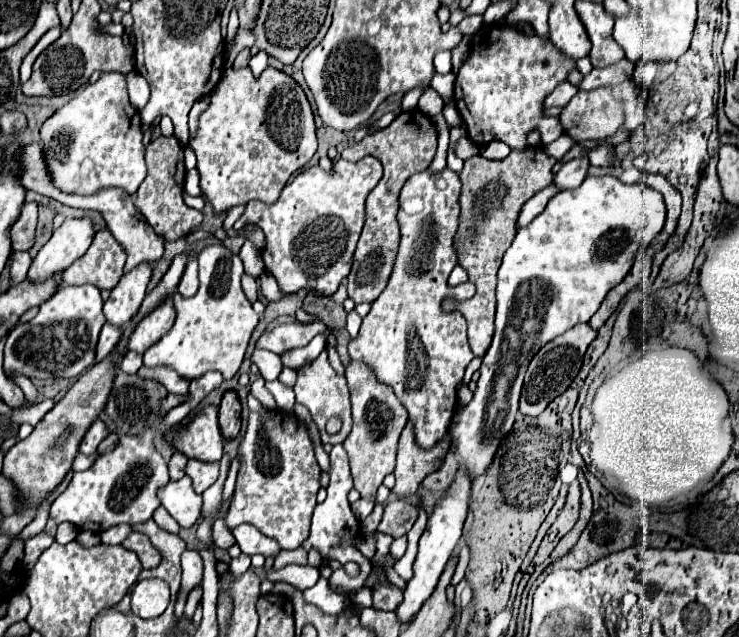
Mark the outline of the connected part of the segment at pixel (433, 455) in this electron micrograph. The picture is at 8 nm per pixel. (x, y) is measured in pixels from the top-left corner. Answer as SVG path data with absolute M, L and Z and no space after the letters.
M406 424L400 436L400 444L398 444L398 458L396 458L396 470L394 470L396 486L392 488L392 492L398 498L408 498L416 494L426 472L432 470L432 466L434 470L438 468L436 462L444 456L444 452L448 450L448 444L450 444L450 436L438 442L432 450L420 450L416 446L412 426Z

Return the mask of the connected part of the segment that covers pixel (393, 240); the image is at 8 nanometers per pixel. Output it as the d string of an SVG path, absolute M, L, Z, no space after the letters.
M414 108L408 112L400 112L394 122L382 130L376 130L364 136L360 142L352 142L348 148L342 150L342 158L348 162L356 162L368 154L376 156L384 166L384 176L378 182L378 188L366 200L366 222L354 252L352 270L348 274L348 296L360 302L374 302L376 296L386 288L390 278L390 268L394 268L394 256L398 252L398 192L402 184L414 174L422 172L430 166L436 156L438 146L438 130L436 124L428 114Z

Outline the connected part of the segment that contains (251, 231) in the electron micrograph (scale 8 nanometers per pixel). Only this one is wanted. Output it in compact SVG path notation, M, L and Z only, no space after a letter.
M246 224L242 230L235 231L233 228L227 231L227 235L230 237L235 236L244 236L246 240L250 240L256 248L264 248L264 244L266 244L266 236L264 236L264 232L262 232L262 228L258 228L256 224Z

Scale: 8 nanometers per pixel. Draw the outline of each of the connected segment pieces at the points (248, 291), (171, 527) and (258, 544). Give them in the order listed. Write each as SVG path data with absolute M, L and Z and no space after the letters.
M244 274L242 276L242 288L244 288L244 294L248 296L250 302L256 302L258 300L258 282L256 282L254 276Z
M156 508L156 512L154 512L154 516L152 516L154 520L156 520L156 524L160 526L160 528L164 528L164 530L168 530L168 532L172 532L172 534L178 534L180 532L180 528L178 528L178 524L174 524L174 520L170 520L170 514L166 512L166 508Z
M242 524L232 532L240 550L246 554L264 554L266 558L276 558L280 552L276 540L262 536L262 532L258 532L258 528L254 528L252 524Z

